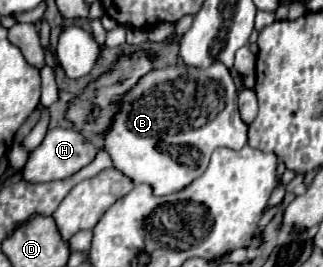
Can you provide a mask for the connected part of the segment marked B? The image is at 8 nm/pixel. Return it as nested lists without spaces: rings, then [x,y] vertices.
[[[213,63],[207,69],[167,67],[145,75],[127,95],[121,97],[121,109],[103,143],[113,159],[113,167],[125,173],[135,185],[149,185],[153,195],[171,195],[191,185],[207,169],[209,157],[217,147],[241,149],[247,145],[247,129],[237,107],[237,87],[223,63]]]

